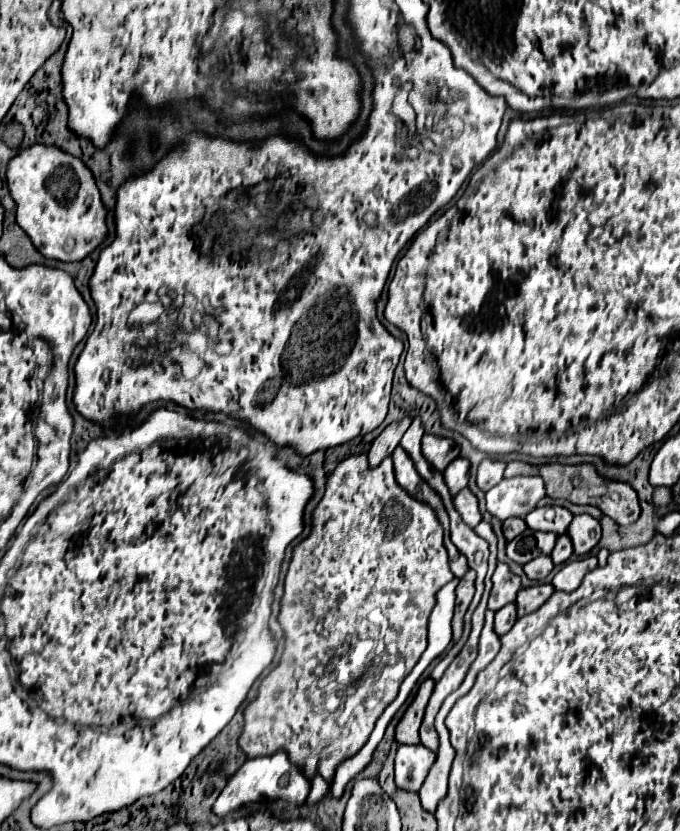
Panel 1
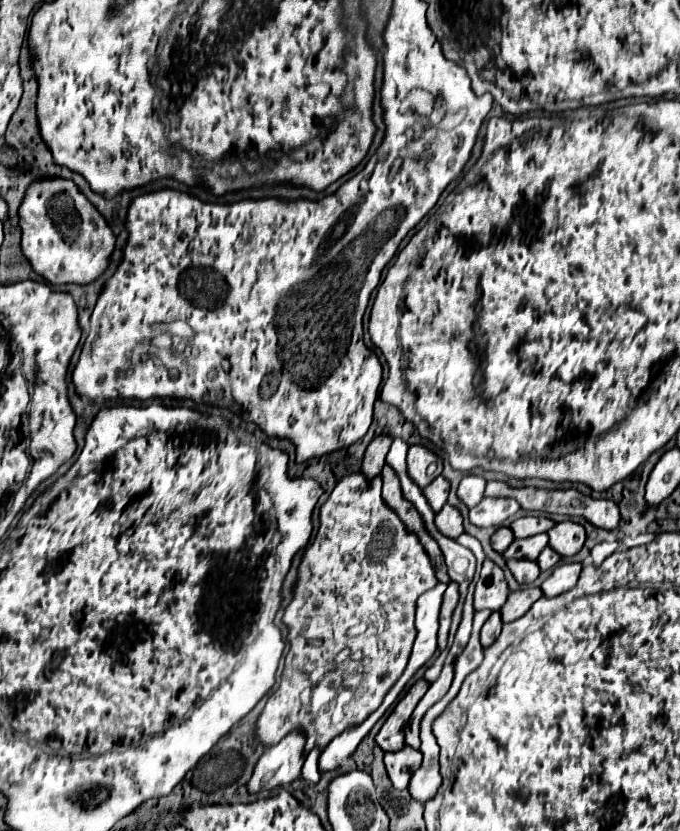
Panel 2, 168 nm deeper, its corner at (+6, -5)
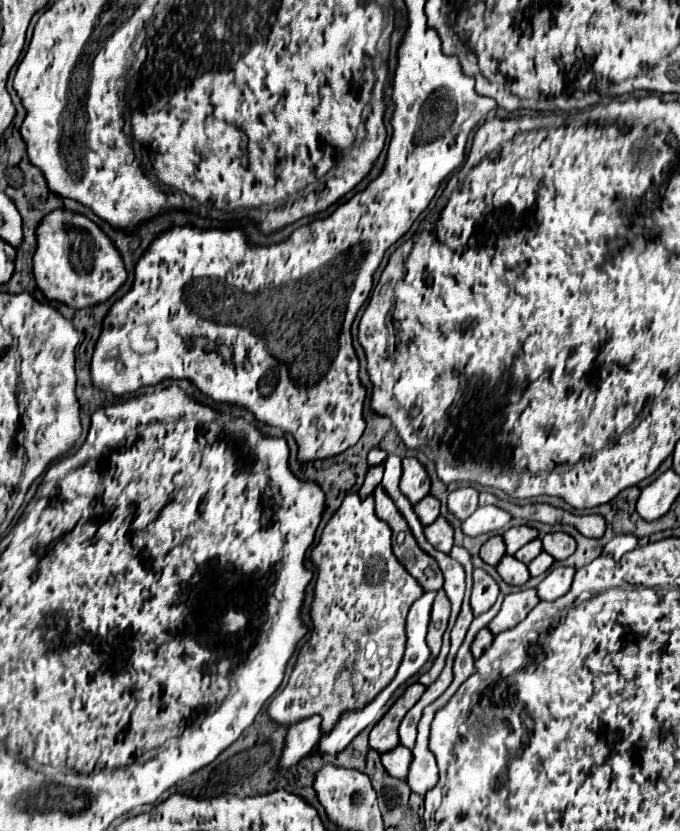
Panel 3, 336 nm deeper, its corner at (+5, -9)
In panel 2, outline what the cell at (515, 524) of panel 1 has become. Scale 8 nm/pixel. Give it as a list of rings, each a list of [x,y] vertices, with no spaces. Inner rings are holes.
[[[500,527],[494,535],[492,535],[492,547],[498,551],[498,553],[504,553],[508,549],[508,545],[512,543],[514,539],[514,533],[510,527]]]

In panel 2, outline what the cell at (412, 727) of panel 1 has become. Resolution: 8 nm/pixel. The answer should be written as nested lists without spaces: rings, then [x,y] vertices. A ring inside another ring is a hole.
[[[426,679],[416,681],[408,693],[402,697],[402,701],[396,705],[396,709],[390,713],[390,717],[386,719],[386,723],[382,725],[380,733],[376,735],[376,743],[384,749],[384,751],[398,751],[404,747],[404,725],[408,723],[414,707],[418,705],[418,701],[424,697],[424,691],[430,687],[430,683]]]

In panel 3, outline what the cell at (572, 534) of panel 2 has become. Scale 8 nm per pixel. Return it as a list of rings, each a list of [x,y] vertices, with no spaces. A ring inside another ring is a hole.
[[[549,533],[543,537],[543,551],[555,561],[563,561],[575,551],[575,539],[567,533]]]

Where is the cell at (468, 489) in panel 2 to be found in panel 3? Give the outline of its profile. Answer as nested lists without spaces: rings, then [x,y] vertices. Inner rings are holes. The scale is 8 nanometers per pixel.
[[[461,487],[461,489],[455,489],[453,493],[449,493],[449,499],[447,499],[447,509],[459,519],[467,519],[467,515],[471,515],[475,509],[477,509],[477,497],[479,497],[479,491],[473,489],[473,487]]]

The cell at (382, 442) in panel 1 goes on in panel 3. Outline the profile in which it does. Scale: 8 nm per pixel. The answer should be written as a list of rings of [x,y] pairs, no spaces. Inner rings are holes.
[[[383,465],[369,467],[367,477],[365,477],[365,483],[363,483],[363,487],[359,489],[359,497],[361,497],[361,499],[369,497],[369,495],[375,491],[375,487],[381,483],[381,477],[383,477]]]

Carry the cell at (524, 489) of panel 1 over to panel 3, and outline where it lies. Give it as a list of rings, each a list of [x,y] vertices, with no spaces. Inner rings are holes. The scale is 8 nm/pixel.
[[[479,507],[471,517],[467,517],[461,523],[461,529],[469,537],[477,537],[483,533],[491,533],[497,529],[503,529],[511,521],[511,515],[499,507]]]

